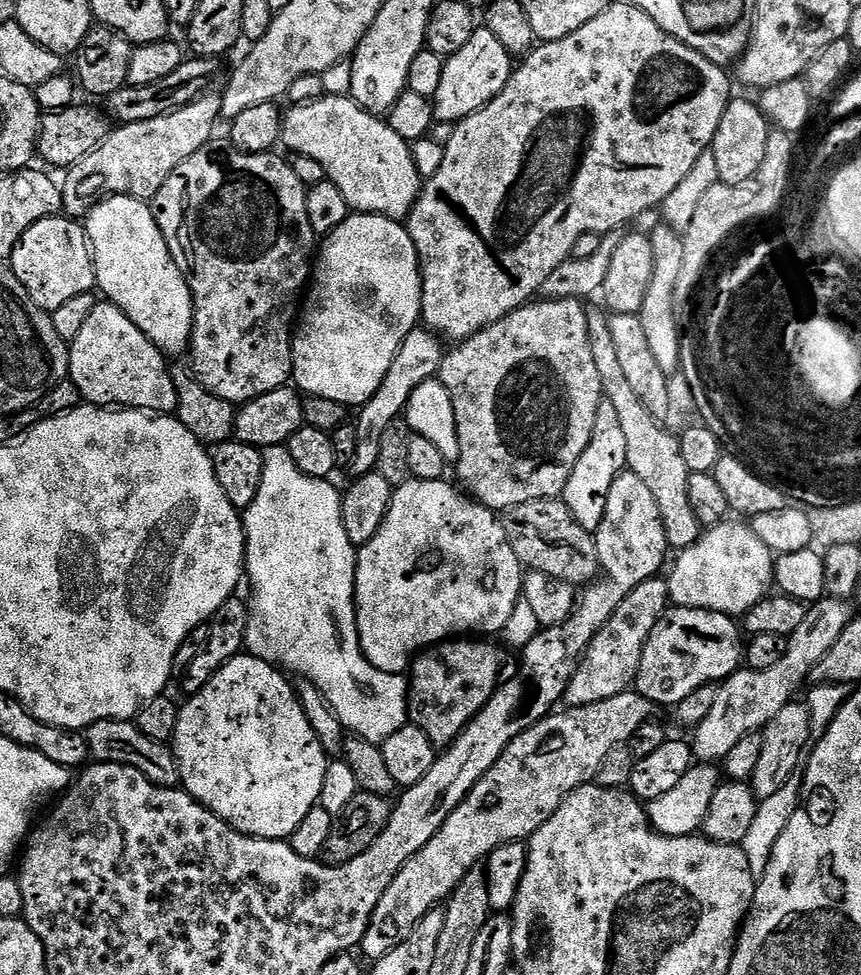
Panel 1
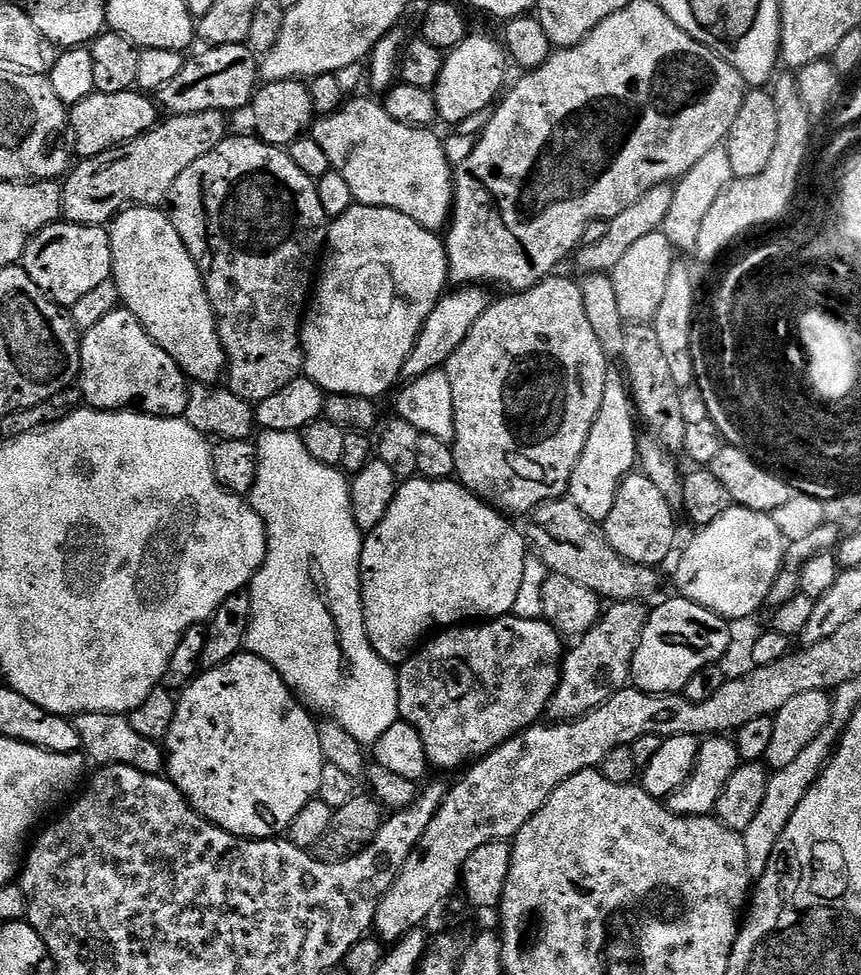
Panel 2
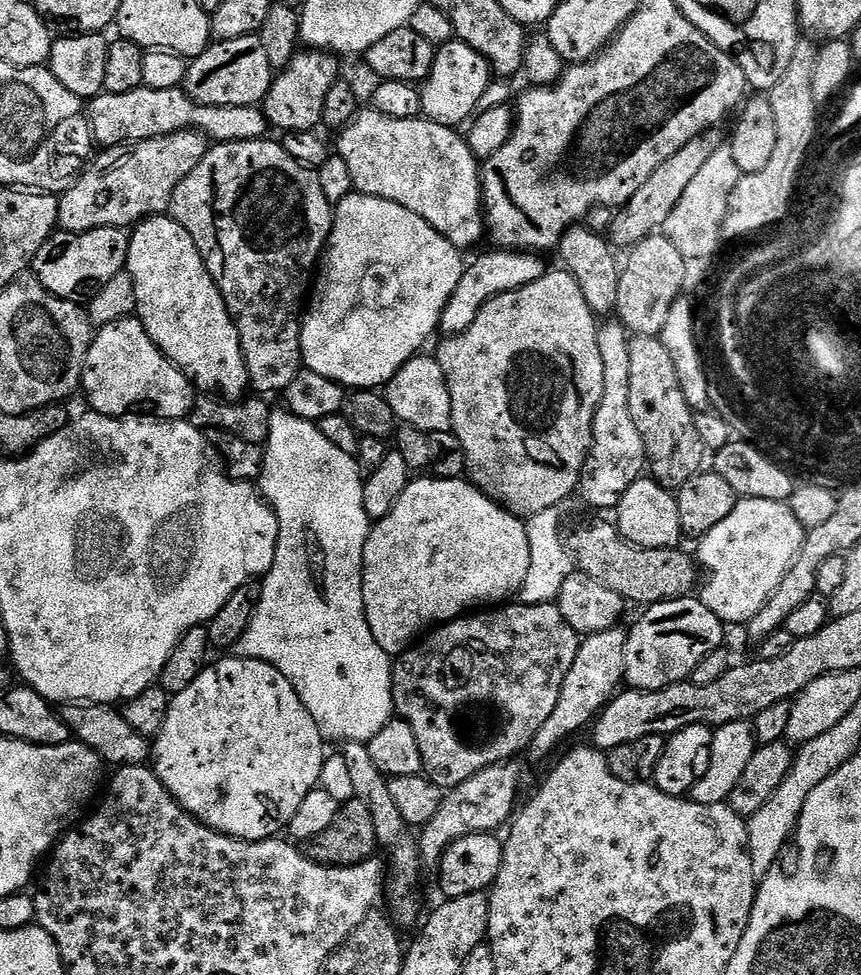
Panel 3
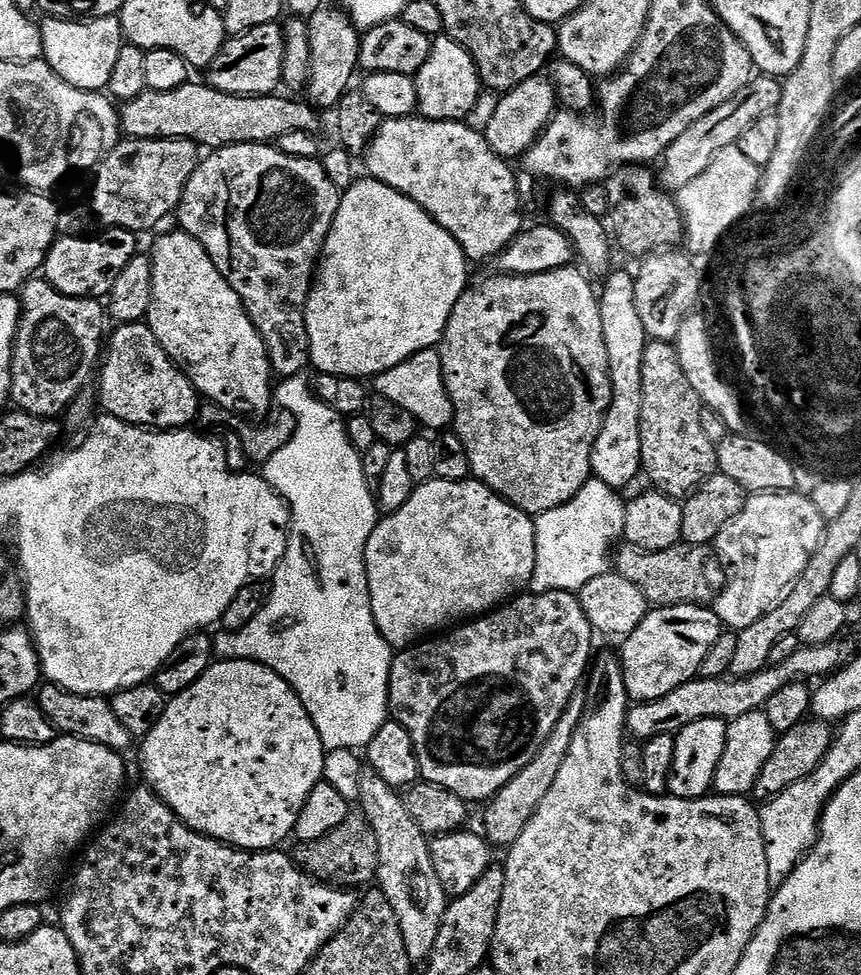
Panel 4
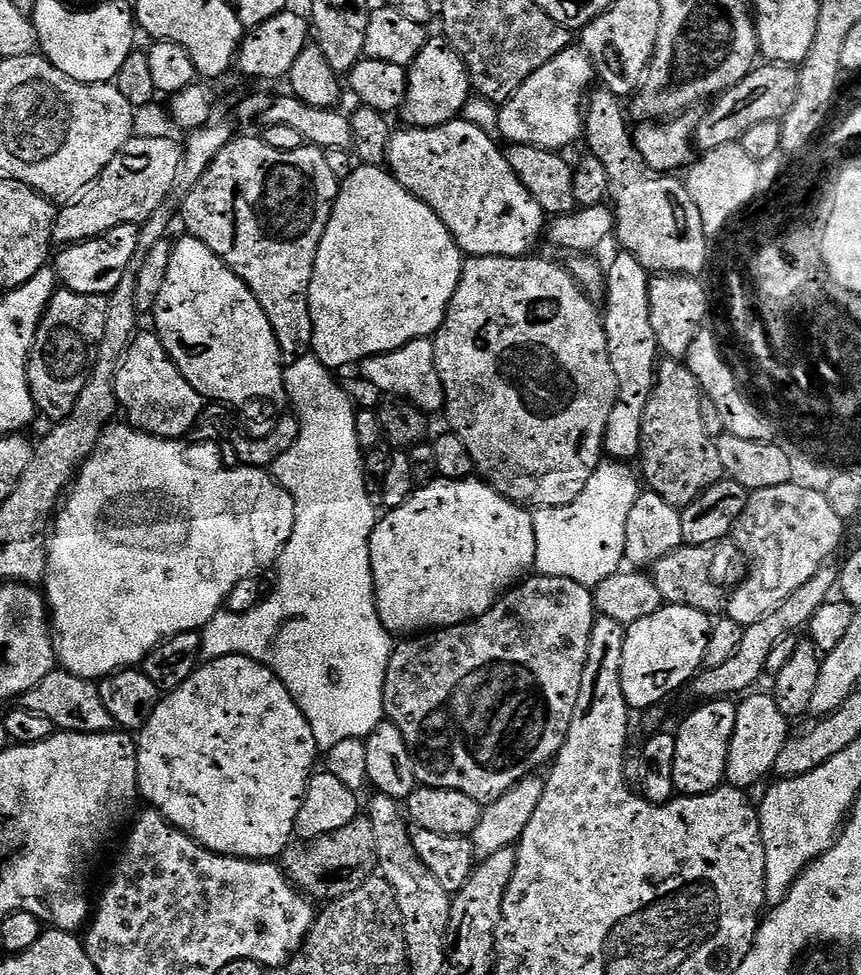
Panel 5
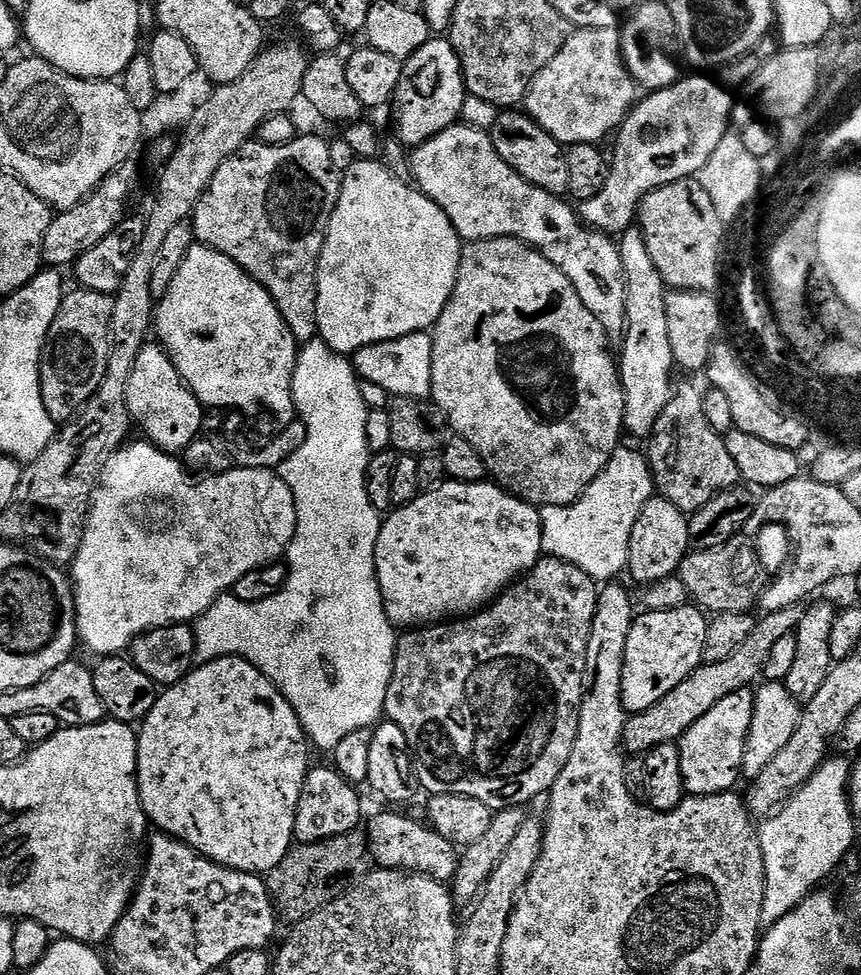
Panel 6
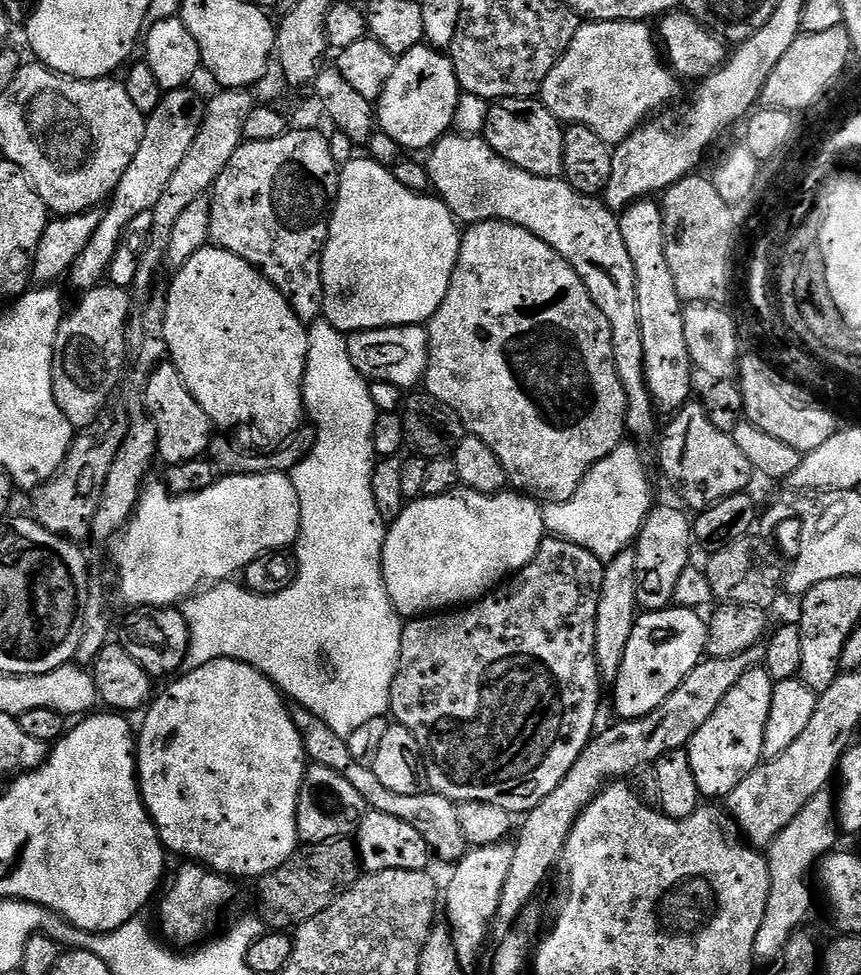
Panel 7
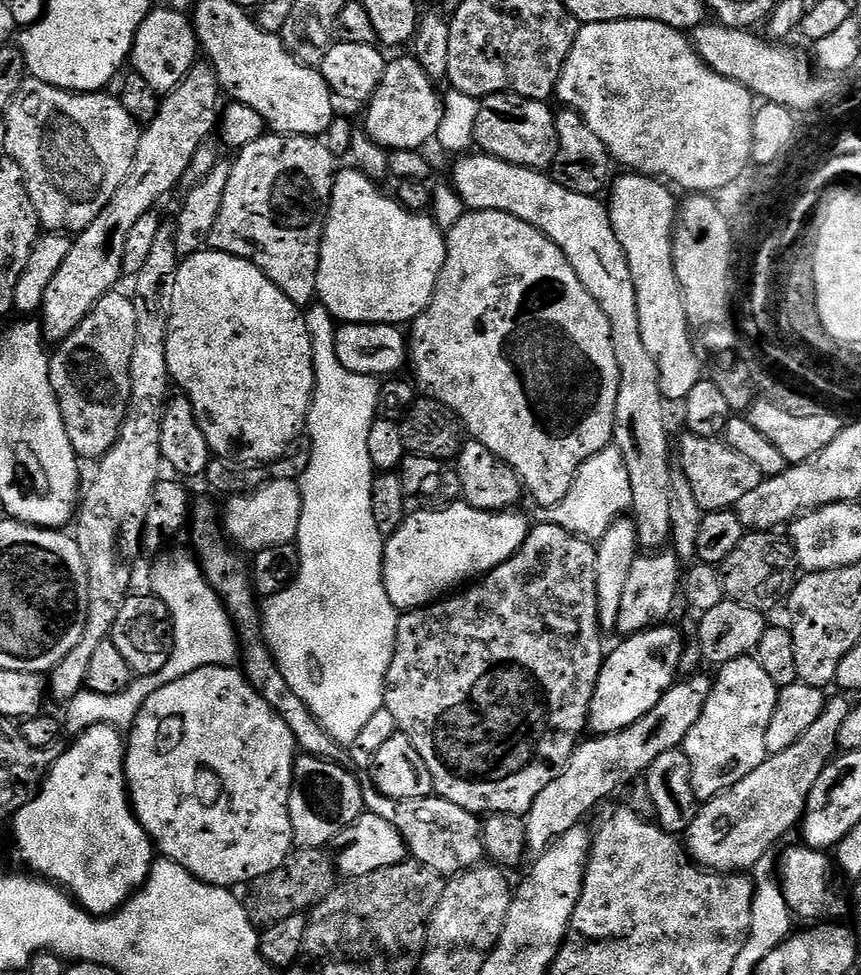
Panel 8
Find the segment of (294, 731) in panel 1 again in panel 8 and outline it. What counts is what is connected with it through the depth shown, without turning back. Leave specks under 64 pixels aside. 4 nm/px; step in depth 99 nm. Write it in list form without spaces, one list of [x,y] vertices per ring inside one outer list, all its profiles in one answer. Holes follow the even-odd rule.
[[[206,666],[186,674],[186,678],[178,678],[178,682],[170,682],[170,686],[162,686],[158,694],[150,694],[130,729],[126,740],[124,773],[128,775],[128,791],[132,801],[132,811],[140,820],[152,838],[152,843],[160,848],[167,859],[180,864],[190,874],[194,874],[202,882],[213,884],[219,888],[235,889],[236,884],[251,885],[252,881],[278,870],[282,862],[292,855],[294,841],[292,823],[290,822],[290,794],[292,793],[292,775],[296,769],[298,749],[294,734],[290,734],[290,726],[275,710],[272,709],[254,686],[236,666]]]

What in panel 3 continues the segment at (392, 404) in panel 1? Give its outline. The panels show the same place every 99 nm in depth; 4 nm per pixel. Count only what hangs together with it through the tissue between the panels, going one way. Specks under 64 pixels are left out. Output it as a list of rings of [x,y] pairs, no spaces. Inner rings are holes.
[[[491,250],[484,252],[476,261],[465,267],[458,286],[454,286],[454,294],[450,294],[450,302],[446,302],[446,310],[442,310],[439,331],[445,337],[457,336],[465,332],[478,318],[478,310],[486,306],[496,296],[506,294],[510,290],[518,290],[522,286],[530,286],[530,282],[538,282],[546,271],[539,255],[523,250]]]

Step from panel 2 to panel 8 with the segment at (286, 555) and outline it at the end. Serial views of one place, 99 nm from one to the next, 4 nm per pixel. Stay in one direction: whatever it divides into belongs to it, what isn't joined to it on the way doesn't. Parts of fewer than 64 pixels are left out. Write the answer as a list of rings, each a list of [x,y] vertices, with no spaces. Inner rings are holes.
[[[312,306],[307,309],[306,319],[308,329],[312,338],[312,353],[314,354],[314,370],[316,371],[316,392],[312,395],[312,406],[308,411],[308,422],[306,425],[307,439],[312,441],[312,457],[310,466],[300,477],[300,496],[303,497],[302,518],[298,522],[298,534],[296,540],[300,549],[300,573],[298,578],[282,594],[271,597],[264,608],[264,628],[268,631],[266,643],[271,646],[276,655],[282,674],[286,674],[286,682],[290,682],[290,690],[306,702],[306,706],[320,720],[322,727],[329,732],[334,739],[345,746],[350,746],[358,734],[362,734],[362,728],[378,710],[384,707],[384,683],[388,680],[388,671],[392,665],[392,656],[396,652],[396,631],[401,613],[392,604],[388,597],[388,590],[384,585],[384,545],[386,538],[378,530],[378,522],[375,521],[374,506],[372,505],[372,482],[374,469],[370,458],[370,426],[378,419],[380,406],[381,385],[371,376],[354,374],[342,366],[338,358],[338,350],[334,350],[336,341],[337,321],[332,319],[327,308],[323,306]],[[180,556],[177,560],[158,565],[152,574],[151,591],[159,600],[166,602],[166,610],[170,610],[174,626],[174,650],[170,654],[170,662],[166,662],[166,666],[154,674],[136,676],[122,694],[98,694],[87,688],[80,691],[65,707],[64,725],[69,735],[80,735],[100,724],[110,724],[121,730],[131,729],[146,698],[150,698],[150,694],[158,694],[162,686],[170,686],[170,682],[178,682],[178,678],[186,678],[186,674],[199,668],[237,663],[242,652],[241,645],[236,645],[238,629],[224,607],[224,601],[211,588],[195,559],[192,561],[188,556]]]

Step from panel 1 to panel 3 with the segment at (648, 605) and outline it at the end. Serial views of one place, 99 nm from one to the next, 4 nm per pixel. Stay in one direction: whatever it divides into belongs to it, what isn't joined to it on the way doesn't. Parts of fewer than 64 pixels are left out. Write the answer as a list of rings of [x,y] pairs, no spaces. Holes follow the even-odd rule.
[[[617,626],[581,639],[578,658],[574,658],[574,666],[570,666],[570,674],[566,674],[566,682],[562,682],[562,694],[558,694],[554,711],[550,713],[550,718],[546,718],[546,723],[539,728],[538,734],[534,734],[531,755],[548,756],[559,744],[564,744],[571,736],[578,735],[584,727],[585,731],[604,711],[609,700],[617,695],[618,689],[625,683],[624,655],[628,633],[627,627]]]

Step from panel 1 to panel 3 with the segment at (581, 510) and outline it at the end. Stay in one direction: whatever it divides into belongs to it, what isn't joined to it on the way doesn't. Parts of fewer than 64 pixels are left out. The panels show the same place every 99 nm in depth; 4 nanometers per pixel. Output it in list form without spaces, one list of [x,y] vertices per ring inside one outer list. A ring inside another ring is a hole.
[[[608,318],[597,327],[596,333],[598,334],[598,351],[602,354],[602,402],[598,414],[594,418],[594,426],[592,427],[592,445],[588,451],[586,462],[580,471],[580,483],[578,485],[579,495],[584,495],[584,500],[592,508],[608,508],[614,510],[622,502],[622,494],[626,494],[626,490],[630,490],[630,486],[634,486],[634,482],[641,479],[646,472],[646,457],[644,454],[644,443],[642,442],[642,434],[638,434],[638,422],[634,418],[634,414],[630,410],[630,333],[619,319]]]

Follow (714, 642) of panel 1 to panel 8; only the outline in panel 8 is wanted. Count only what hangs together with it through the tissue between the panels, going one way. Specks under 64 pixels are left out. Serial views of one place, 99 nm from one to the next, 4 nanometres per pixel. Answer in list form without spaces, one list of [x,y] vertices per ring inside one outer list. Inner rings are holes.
[[[657,626],[636,632],[621,639],[621,644],[605,655],[588,715],[588,728],[597,737],[621,731],[638,722],[647,712],[654,710],[668,689],[677,683],[676,671],[684,656],[684,640],[678,629],[668,627]]]

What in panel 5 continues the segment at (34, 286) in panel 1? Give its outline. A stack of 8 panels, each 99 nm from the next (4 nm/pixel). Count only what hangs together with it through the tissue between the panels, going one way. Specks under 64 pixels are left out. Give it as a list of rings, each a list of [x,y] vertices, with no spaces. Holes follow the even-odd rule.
[[[123,224],[114,226],[114,230],[96,236],[92,240],[61,247],[60,253],[57,251],[54,256],[57,281],[71,292],[107,297],[128,273],[128,267],[138,250],[139,237],[140,230],[137,225]]]

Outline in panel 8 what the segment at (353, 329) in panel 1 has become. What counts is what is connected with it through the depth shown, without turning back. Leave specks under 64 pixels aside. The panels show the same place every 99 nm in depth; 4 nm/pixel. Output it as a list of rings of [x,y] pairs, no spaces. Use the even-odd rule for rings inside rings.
[[[351,170],[352,172],[337,171],[336,181],[334,182],[334,190],[330,198],[330,210],[326,218],[326,226],[324,227],[324,237],[322,238],[322,246],[320,247],[320,261],[318,262],[318,286],[316,294],[319,303],[327,308],[332,319],[345,324],[395,324],[397,326],[411,325],[412,321],[417,320],[420,315],[430,306],[432,295],[436,289],[436,283],[440,277],[442,266],[446,262],[446,254],[448,253],[448,242],[445,233],[440,232],[440,228],[431,220],[431,215],[421,214],[418,212],[408,212],[400,204],[399,200],[388,196],[383,192],[381,185],[377,181],[372,180],[368,175],[359,170]]]

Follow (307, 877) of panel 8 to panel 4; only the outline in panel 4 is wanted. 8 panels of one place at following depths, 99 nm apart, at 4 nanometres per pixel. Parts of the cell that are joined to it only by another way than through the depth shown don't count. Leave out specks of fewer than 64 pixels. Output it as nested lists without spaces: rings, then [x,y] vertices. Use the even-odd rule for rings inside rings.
[[[359,810],[349,811],[346,822],[330,830],[330,834],[299,841],[295,846],[297,848],[291,849],[290,855],[296,861],[297,868],[333,888],[360,890],[375,881],[378,870],[378,838],[374,834],[374,826],[366,822],[363,812]]]

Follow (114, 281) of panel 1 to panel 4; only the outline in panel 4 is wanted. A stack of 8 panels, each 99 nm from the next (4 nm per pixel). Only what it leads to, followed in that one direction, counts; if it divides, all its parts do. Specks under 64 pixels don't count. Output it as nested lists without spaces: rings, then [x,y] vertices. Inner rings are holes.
[[[175,231],[158,237],[150,251],[152,297],[146,317],[148,329],[205,401],[213,400],[228,412],[248,416],[244,418],[259,417],[274,404],[274,373],[268,348],[254,322],[250,322],[242,298],[222,278],[210,254],[189,232]]]

